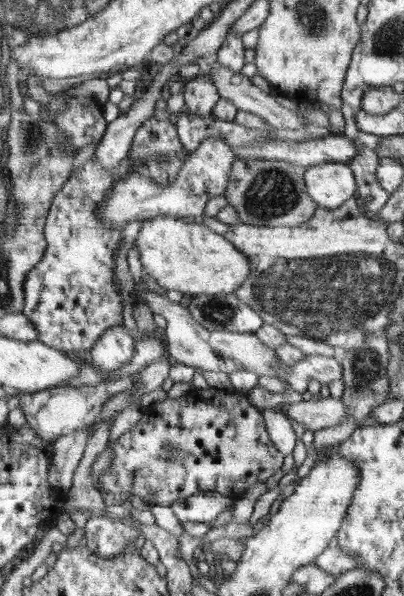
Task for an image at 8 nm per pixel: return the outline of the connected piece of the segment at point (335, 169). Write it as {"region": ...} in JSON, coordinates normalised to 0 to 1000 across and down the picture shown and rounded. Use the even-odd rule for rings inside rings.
{"region":[[[814,273],[765,280],[755,304],[775,337],[809,351],[834,351],[886,327],[881,295],[864,275]]]}

